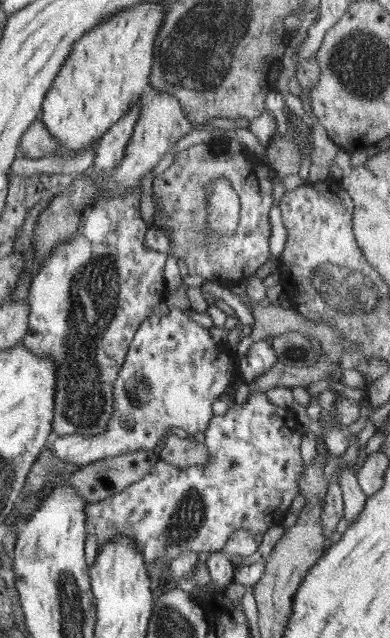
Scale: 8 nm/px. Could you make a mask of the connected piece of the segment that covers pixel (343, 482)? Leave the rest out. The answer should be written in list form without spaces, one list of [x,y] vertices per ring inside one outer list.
[[[340,466],[337,474],[340,478],[340,488],[342,488],[343,517],[348,525],[352,525],[356,517],[360,515],[360,511],[364,509],[368,496],[360,488],[357,475],[354,475],[354,469],[344,469]]]

